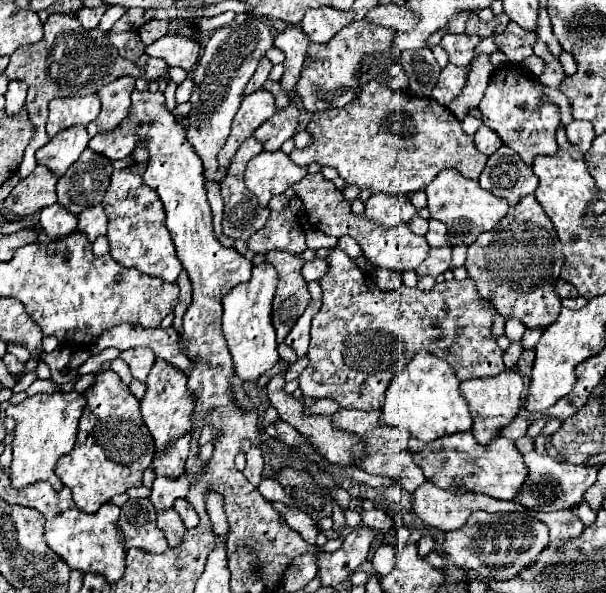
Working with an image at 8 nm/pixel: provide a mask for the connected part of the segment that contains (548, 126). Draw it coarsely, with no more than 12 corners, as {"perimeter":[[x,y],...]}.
{"perimeter":[[522,65],[498,67],[482,123],[528,167],[556,155],[560,109]]}

